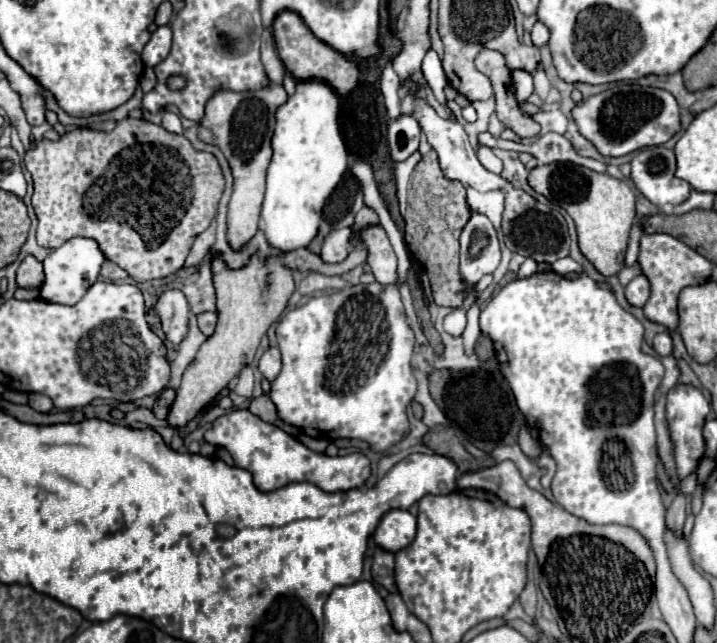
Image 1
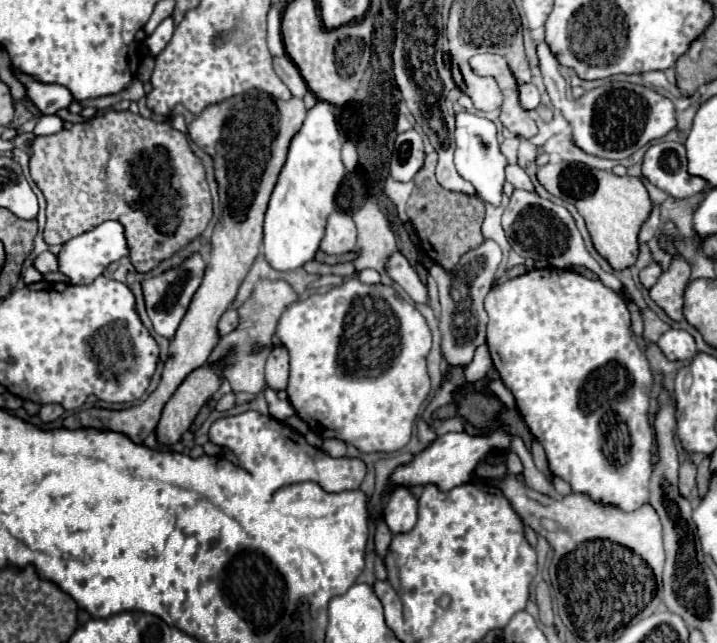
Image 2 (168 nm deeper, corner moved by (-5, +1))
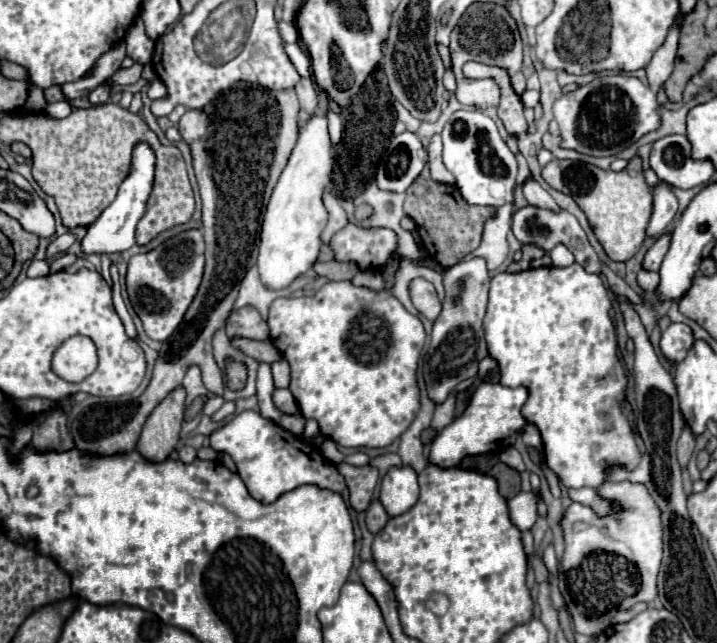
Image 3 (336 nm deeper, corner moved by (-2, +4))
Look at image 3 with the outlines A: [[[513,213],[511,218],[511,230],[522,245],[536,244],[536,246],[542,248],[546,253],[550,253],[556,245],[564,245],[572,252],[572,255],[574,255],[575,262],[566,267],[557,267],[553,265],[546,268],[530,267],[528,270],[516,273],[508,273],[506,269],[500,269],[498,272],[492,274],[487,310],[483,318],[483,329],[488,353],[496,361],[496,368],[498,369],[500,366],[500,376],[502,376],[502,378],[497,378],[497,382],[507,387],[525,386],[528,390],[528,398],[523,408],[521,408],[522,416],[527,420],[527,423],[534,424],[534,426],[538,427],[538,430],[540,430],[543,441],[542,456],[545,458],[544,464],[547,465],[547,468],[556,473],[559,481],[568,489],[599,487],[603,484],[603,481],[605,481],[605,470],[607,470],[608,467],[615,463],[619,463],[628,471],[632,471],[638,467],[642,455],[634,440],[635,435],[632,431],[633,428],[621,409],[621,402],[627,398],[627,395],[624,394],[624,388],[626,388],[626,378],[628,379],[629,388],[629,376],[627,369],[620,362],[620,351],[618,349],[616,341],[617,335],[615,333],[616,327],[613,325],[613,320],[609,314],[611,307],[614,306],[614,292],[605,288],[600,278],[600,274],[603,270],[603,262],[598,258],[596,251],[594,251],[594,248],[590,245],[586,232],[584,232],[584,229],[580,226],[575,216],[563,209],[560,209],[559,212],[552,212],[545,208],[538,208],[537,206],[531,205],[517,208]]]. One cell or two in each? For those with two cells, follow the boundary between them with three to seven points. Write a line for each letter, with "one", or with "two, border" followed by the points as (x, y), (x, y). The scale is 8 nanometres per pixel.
A: two, border (575, 261), (587, 271), (599, 275)

